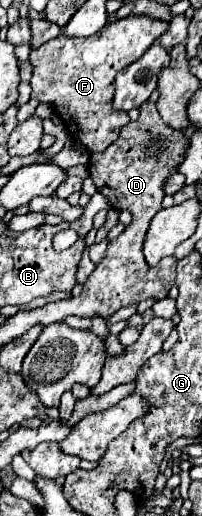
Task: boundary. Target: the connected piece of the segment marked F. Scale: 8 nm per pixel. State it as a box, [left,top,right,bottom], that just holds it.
[31,16,169,152]

